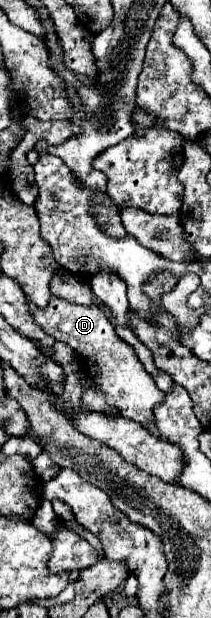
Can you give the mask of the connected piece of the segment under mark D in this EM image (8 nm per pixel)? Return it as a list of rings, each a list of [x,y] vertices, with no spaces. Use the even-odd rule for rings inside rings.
[[[51,295],[45,309],[37,307],[31,299],[27,299],[27,303],[33,319],[47,335],[73,345],[83,361],[87,361],[85,367],[89,375],[93,377],[93,381],[97,381],[97,385],[101,385],[101,389],[105,389],[105,393],[109,393],[109,397],[113,397],[113,401],[117,401],[117,409],[121,409],[121,415],[145,425],[153,433],[153,405],[161,401],[161,391],[157,389],[153,377],[145,371],[133,347],[119,339],[115,327],[103,313],[103,307],[97,303],[73,305],[67,299],[55,295]]]

